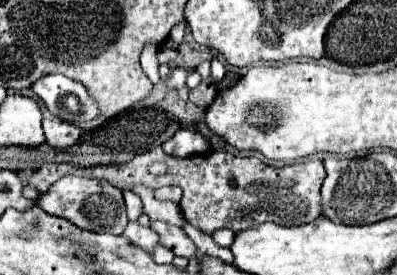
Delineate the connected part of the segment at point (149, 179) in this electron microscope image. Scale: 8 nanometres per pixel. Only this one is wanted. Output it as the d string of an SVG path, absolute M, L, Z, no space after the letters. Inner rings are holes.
M152 148L150 152L134 156L128 164L108 164L108 166L72 166L72 164L44 164L32 178L30 186L36 186L42 192L50 188L62 174L76 174L86 178L100 178L108 180L110 184L118 186L120 190L130 188L134 184L146 184L152 188L176 184L182 188L180 210L184 218L198 230L212 234L218 228L230 228L232 232L240 232L250 224L260 222L274 222L282 226L298 226L320 216L320 186L326 176L322 160L308 160L290 164L284 168L272 168L260 162L256 156L232 156L228 152L208 152L188 158L172 158L164 154L164 150ZM152 162L166 162L168 172L160 176L152 176L148 172L148 164ZM236 178L236 184L228 180Z

